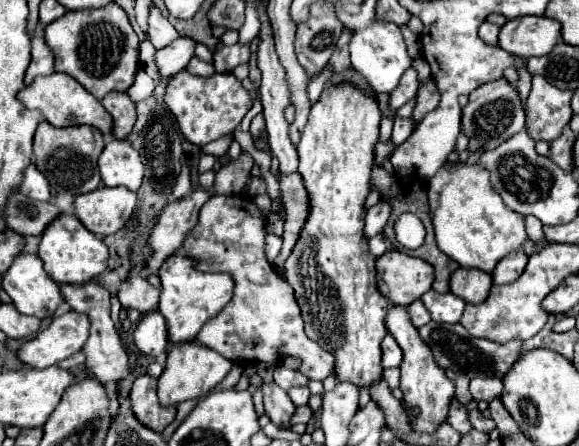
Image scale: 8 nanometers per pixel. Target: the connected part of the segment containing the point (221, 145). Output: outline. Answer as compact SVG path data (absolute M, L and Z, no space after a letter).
M228 135L228 137L222 137L222 139L218 139L218 141L208 143L202 151L204 151L204 153L210 153L210 155L214 155L214 157L222 157L222 155L226 155L228 147L232 145L232 141L234 141L234 135Z

